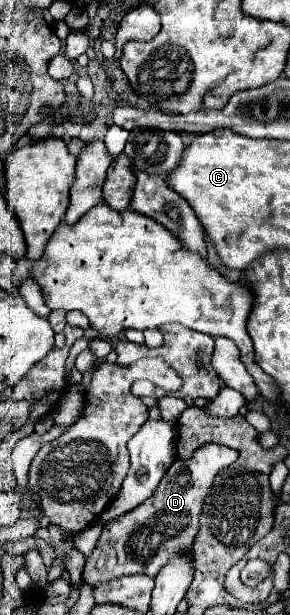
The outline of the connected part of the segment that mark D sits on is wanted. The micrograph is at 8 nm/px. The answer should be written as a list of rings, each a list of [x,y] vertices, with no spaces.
[[[213,443],[205,449],[199,449],[187,461],[177,459],[161,479],[153,497],[147,499],[147,503],[141,503],[135,511],[103,527],[97,547],[83,569],[85,581],[89,585],[95,585],[117,579],[121,575],[137,573],[155,577],[175,551],[191,549],[195,531],[199,527],[199,511],[203,507],[203,499],[207,497],[207,491],[211,491],[211,479],[215,479],[219,469],[231,465],[233,461],[235,451]]]

